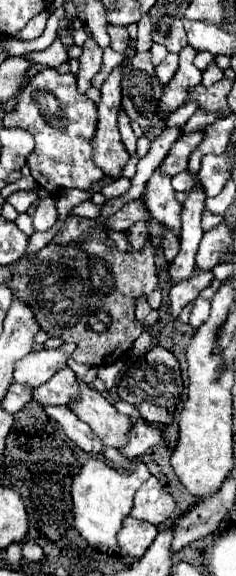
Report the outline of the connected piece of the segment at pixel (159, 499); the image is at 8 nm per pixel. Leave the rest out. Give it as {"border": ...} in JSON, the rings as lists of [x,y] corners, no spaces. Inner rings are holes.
{"border":[[[151,476],[135,494],[135,504],[131,508],[131,518],[145,520],[149,524],[161,524],[175,512],[173,496],[163,488],[163,484]]]}

